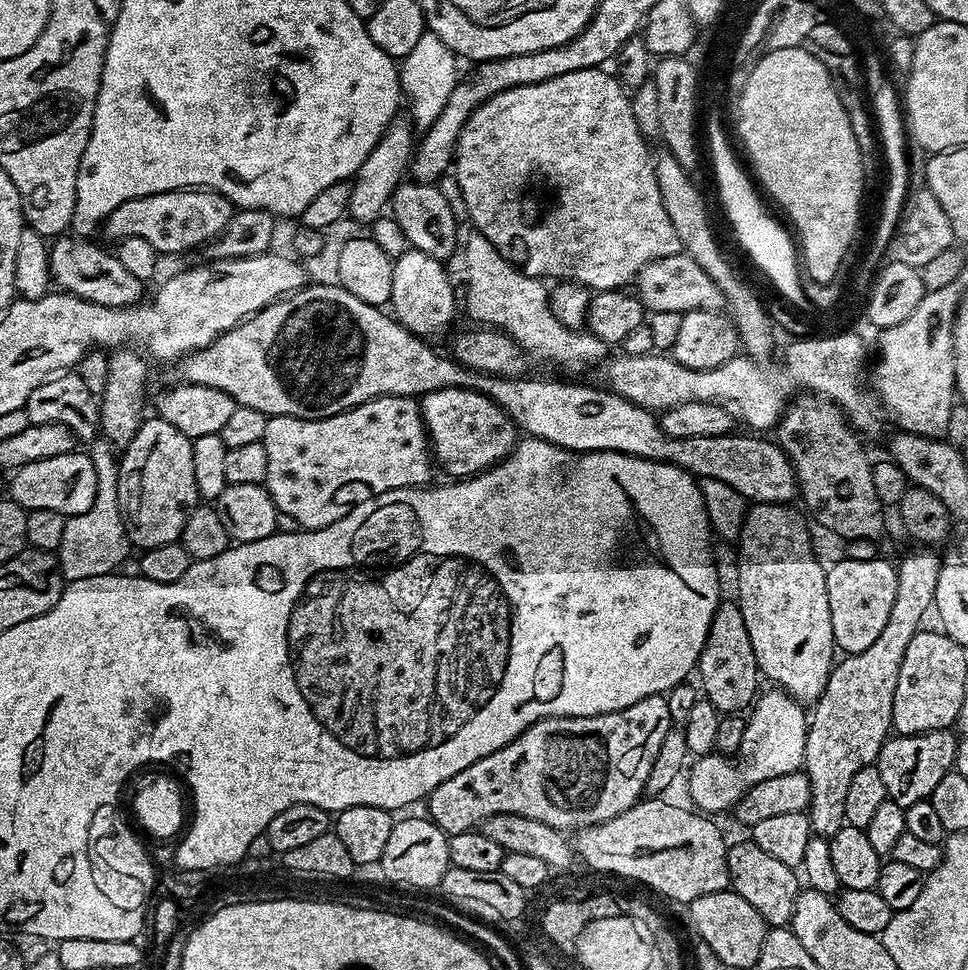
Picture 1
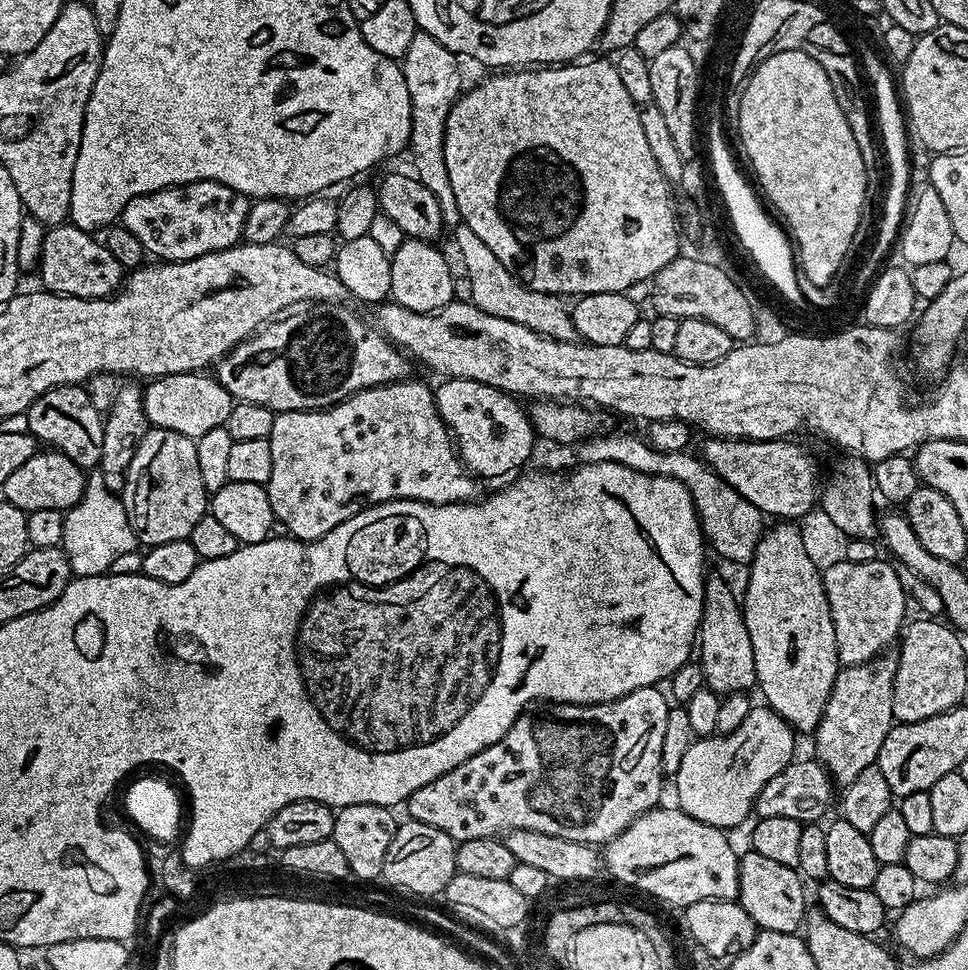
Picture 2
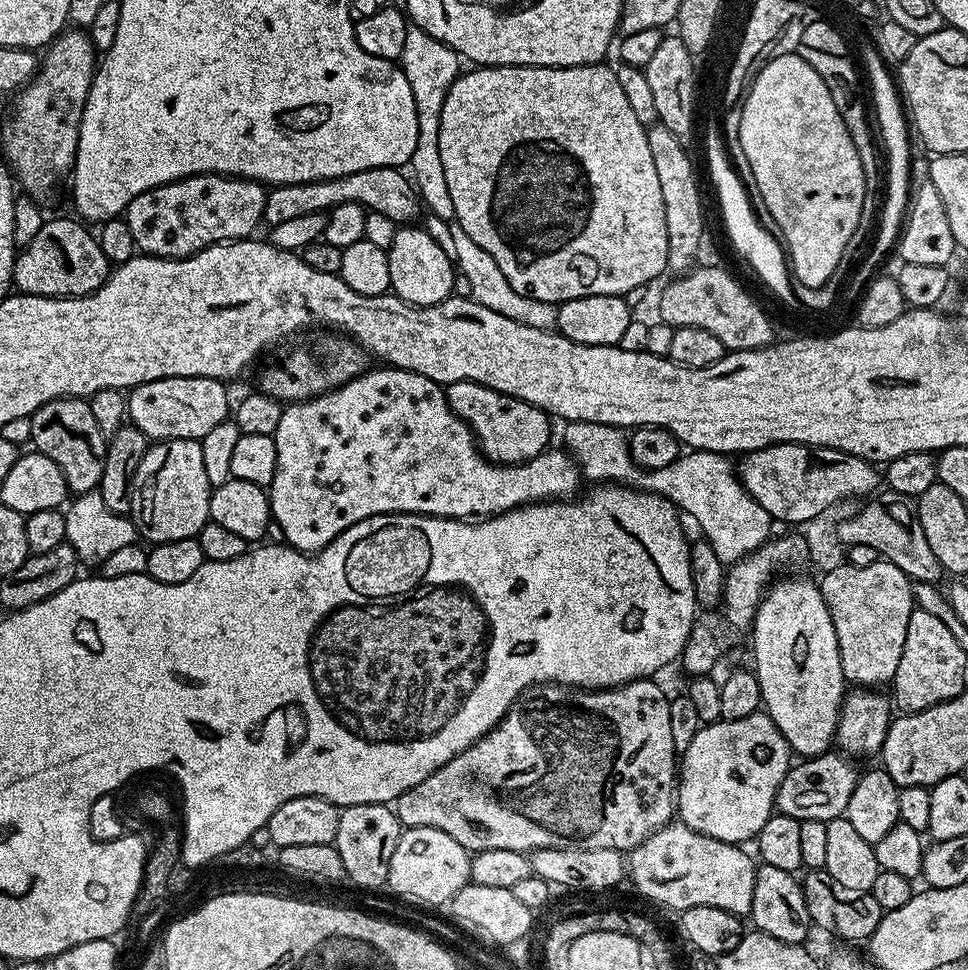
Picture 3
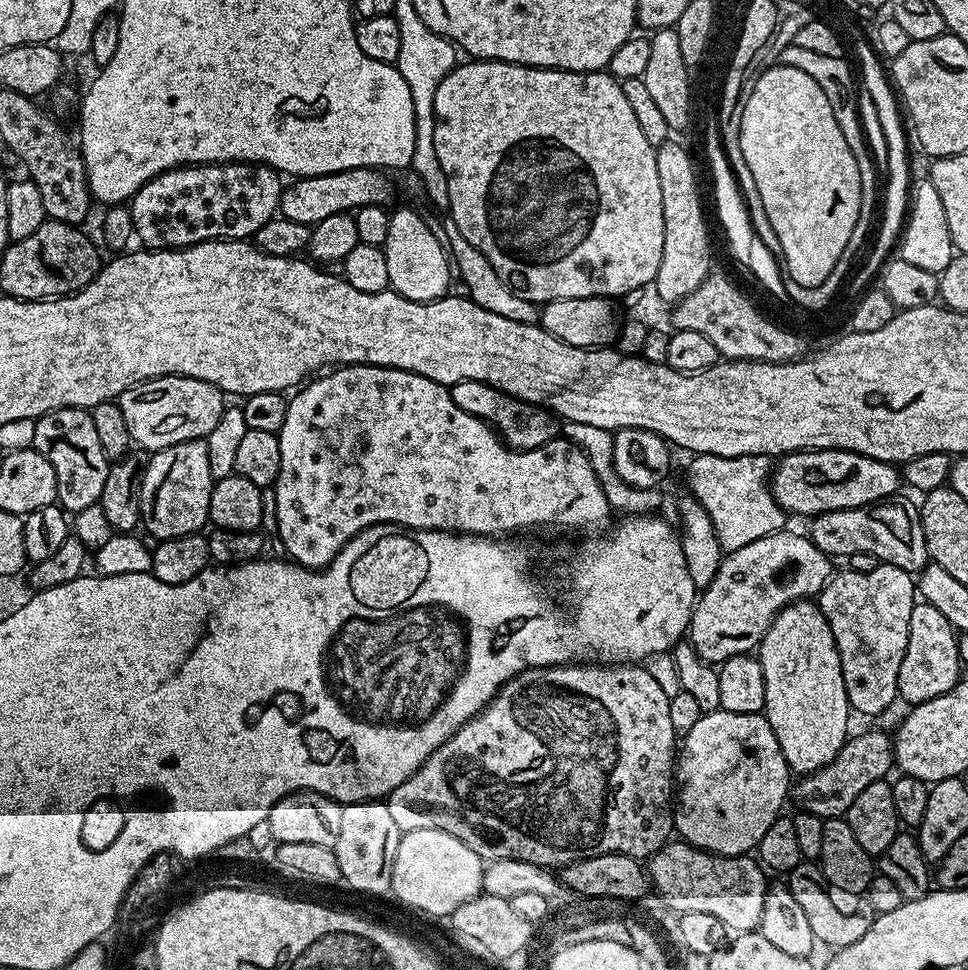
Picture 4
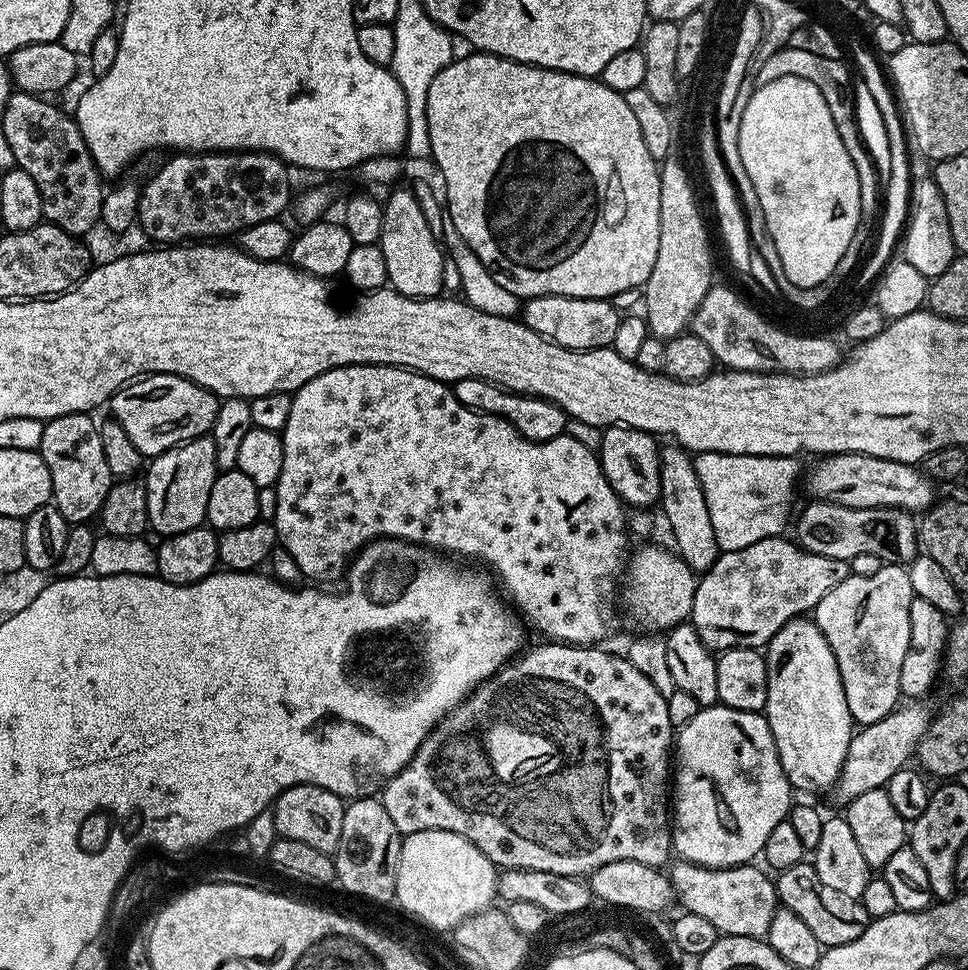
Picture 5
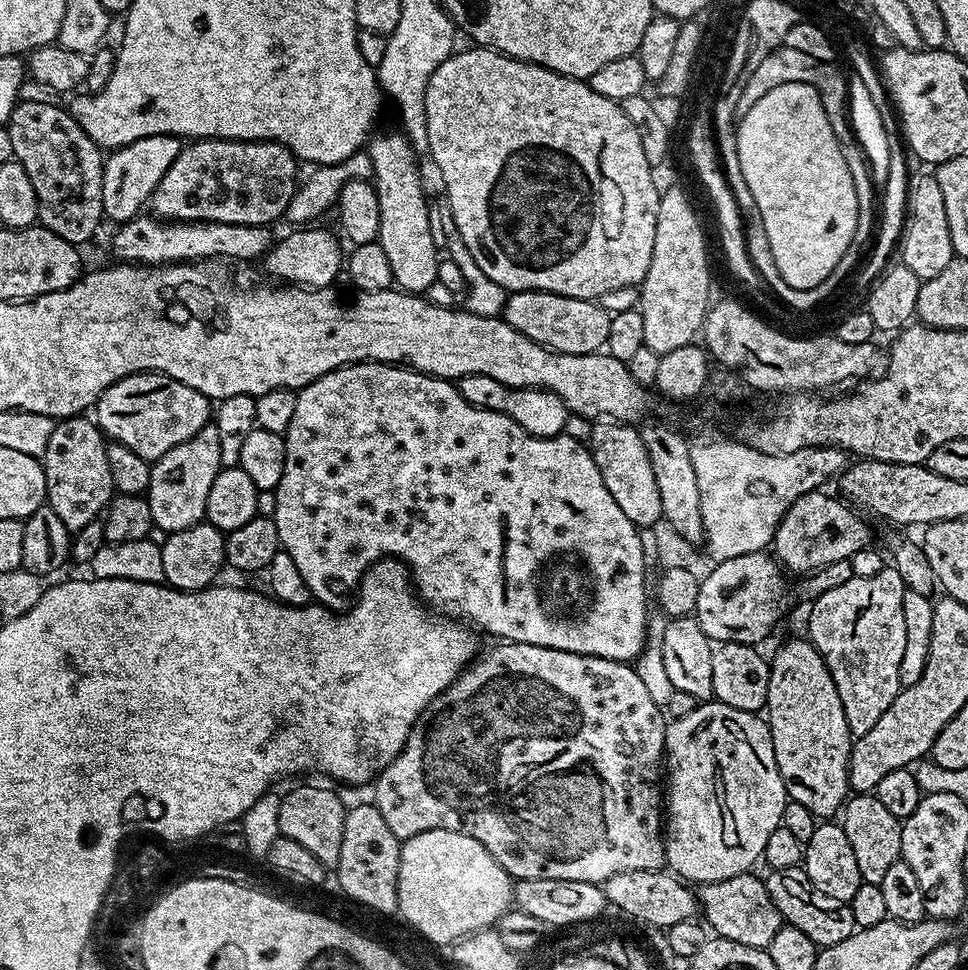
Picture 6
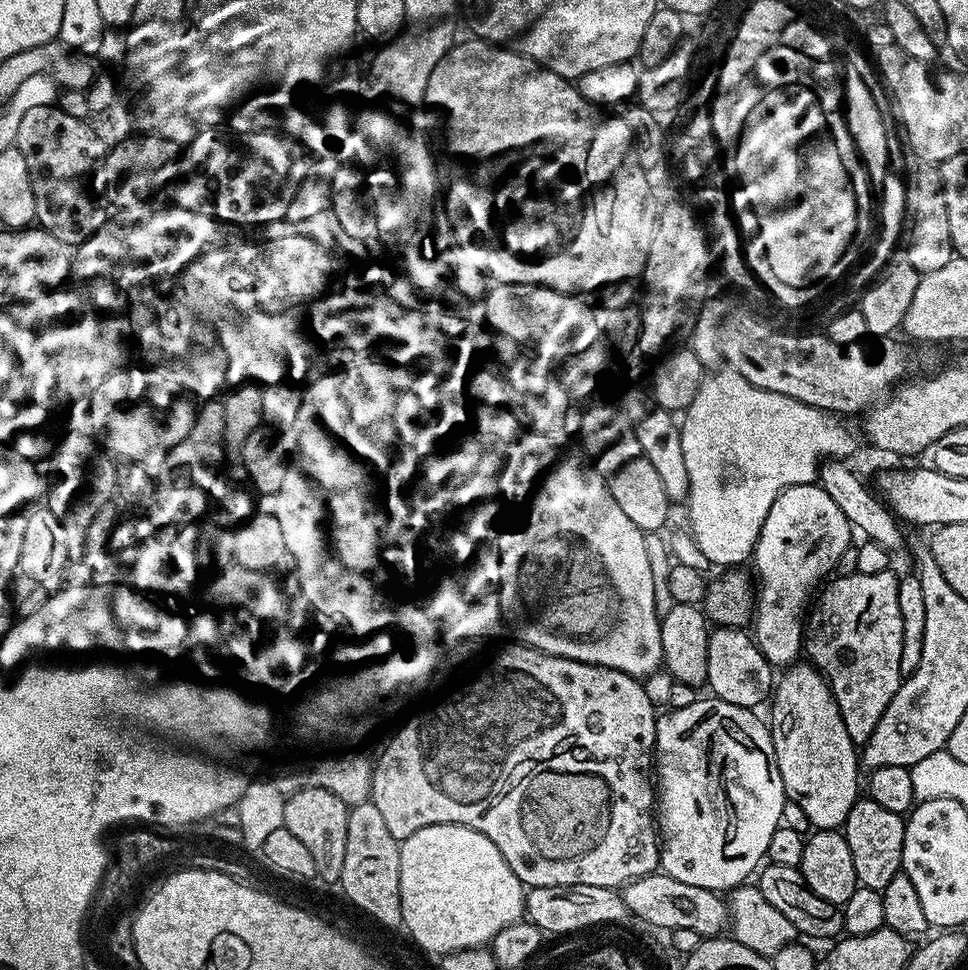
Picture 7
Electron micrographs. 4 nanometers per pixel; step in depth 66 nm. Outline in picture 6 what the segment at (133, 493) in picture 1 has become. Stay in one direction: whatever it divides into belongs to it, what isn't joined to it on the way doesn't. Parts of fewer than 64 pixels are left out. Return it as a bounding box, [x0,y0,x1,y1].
[146,422,220,534]

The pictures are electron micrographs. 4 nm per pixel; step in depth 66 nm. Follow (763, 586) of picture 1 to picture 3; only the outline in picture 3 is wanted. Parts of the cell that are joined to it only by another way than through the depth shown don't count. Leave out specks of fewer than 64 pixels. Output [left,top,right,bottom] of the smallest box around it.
[750,574,846,757]

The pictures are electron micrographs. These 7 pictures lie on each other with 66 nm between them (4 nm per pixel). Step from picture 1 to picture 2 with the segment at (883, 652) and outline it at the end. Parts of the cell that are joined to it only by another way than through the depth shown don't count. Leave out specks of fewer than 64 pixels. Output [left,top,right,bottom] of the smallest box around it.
[814,654,896,785]

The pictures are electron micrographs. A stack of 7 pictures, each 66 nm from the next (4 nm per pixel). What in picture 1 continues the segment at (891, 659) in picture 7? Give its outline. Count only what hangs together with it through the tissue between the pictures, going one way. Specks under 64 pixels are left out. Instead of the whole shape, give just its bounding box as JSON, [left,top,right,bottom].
[826,560,898,654]

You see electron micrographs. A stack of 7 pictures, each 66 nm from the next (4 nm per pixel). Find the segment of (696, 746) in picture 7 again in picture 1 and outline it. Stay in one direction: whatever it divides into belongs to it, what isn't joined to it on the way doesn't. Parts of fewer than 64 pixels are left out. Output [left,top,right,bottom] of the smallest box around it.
[689,690,809,814]

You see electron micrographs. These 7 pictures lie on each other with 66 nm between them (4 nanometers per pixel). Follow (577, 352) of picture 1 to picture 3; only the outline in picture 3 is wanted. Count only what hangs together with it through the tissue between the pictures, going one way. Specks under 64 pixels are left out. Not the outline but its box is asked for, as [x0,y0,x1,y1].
[450,226,557,330]

